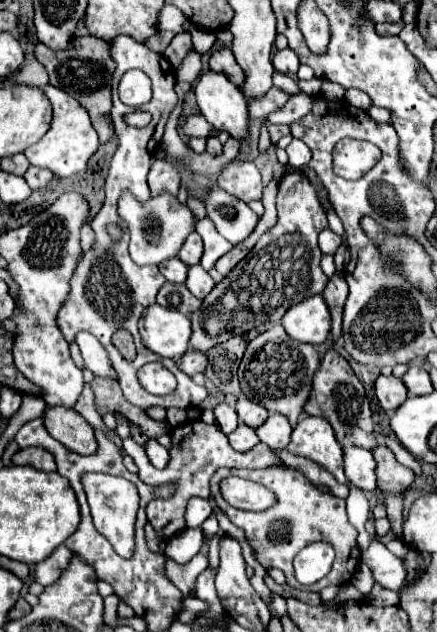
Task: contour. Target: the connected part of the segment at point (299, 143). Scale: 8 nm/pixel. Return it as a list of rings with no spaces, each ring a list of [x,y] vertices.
[[[293,138],[291,144],[285,148],[285,152],[289,156],[289,166],[293,166],[293,168],[303,168],[311,160],[309,146],[303,140],[299,140],[299,138]]]

